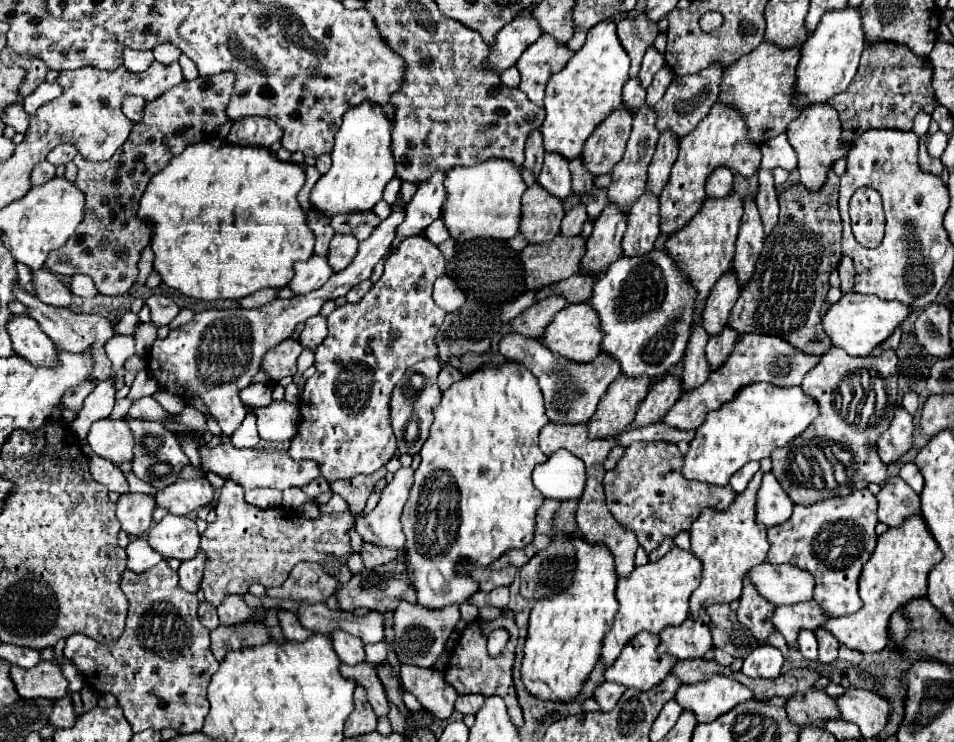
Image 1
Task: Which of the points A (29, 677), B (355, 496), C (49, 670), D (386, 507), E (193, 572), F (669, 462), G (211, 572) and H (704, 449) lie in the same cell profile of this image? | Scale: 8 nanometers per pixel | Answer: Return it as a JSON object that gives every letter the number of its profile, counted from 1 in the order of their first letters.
{"A":1,"B":2,"C":1,"D":3,"E":4,"F":5,"G":6,"H":7}

